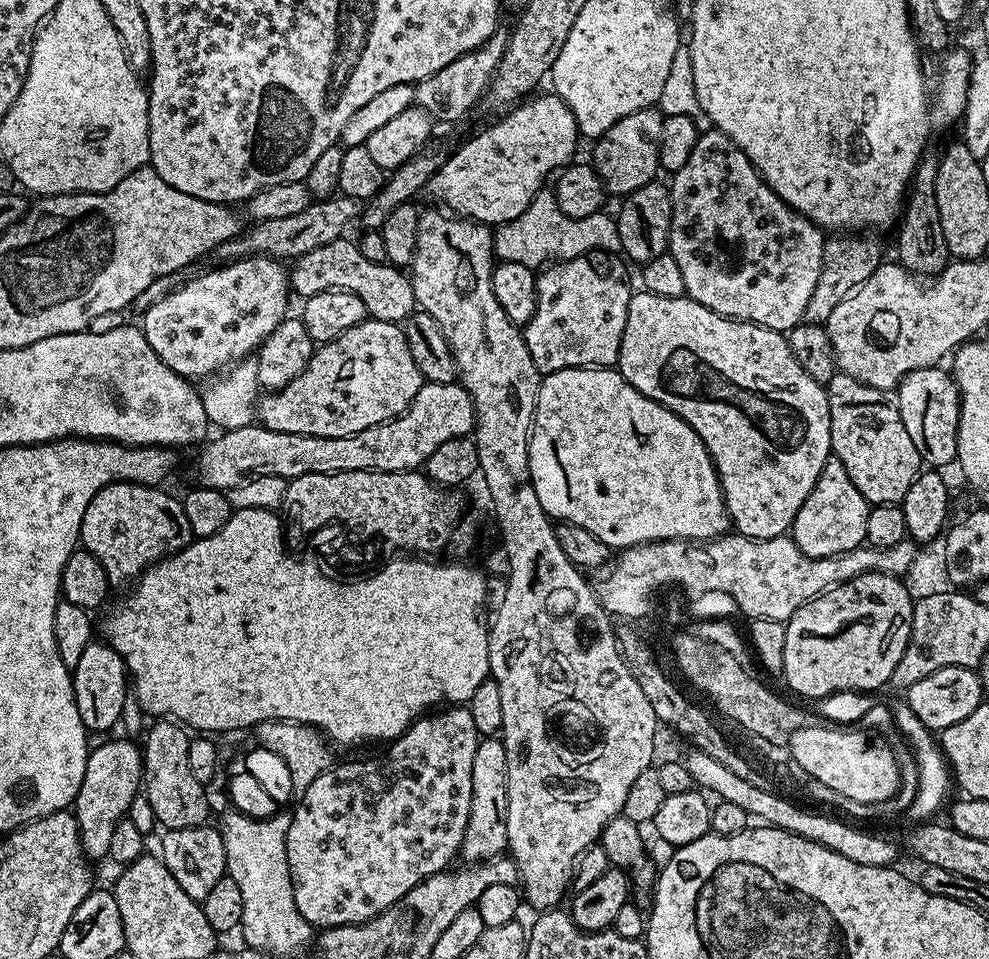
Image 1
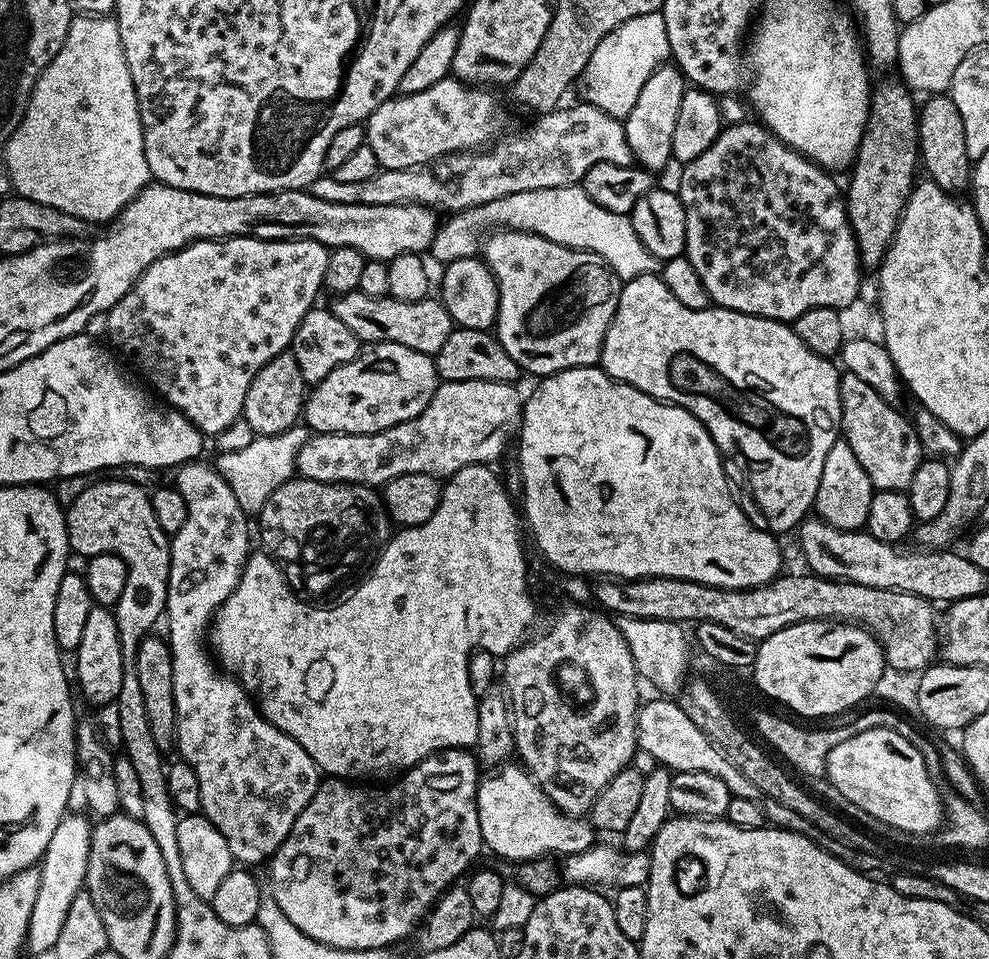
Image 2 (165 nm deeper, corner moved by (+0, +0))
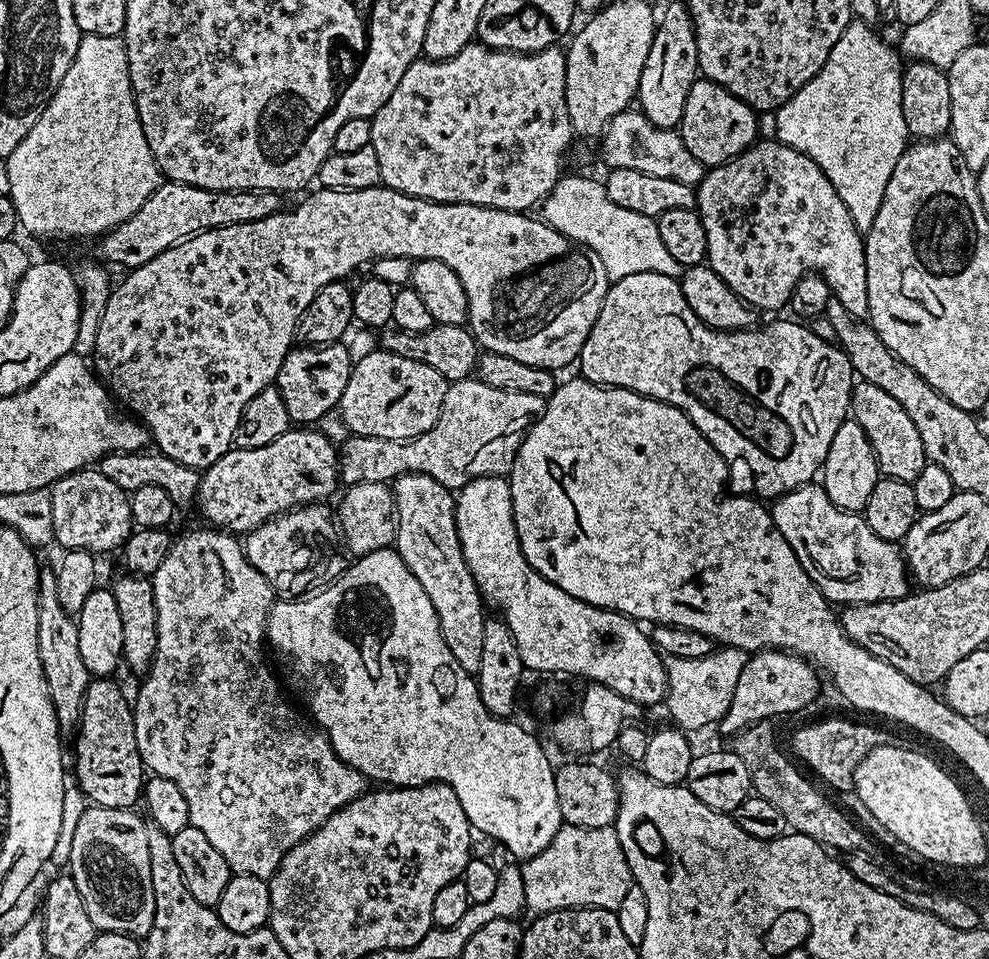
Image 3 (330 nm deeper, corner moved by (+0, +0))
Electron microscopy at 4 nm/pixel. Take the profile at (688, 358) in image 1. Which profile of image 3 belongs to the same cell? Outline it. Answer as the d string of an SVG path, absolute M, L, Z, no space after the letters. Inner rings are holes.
M653 272L626 274L626 278L609 283L608 293L602 302L602 310L598 310L598 318L594 318L594 326L586 342L580 347L579 375L595 384L602 384L609 388L625 388L631 392L637 392L640 396L649 396L651 400L661 400L663 404L682 409L692 419L694 426L698 426L700 433L712 443L714 450L718 450L720 457L728 463L729 473L736 475L737 472L744 479L745 486L753 488L753 490L748 490L760 498L784 496L790 490L813 483L821 475L824 459L830 450L830 442L834 442L834 434L838 434L838 426L842 426L842 422L849 419L854 383L852 363L838 343L822 341L818 338L818 334L812 332L807 323L797 322L792 318L787 319L776 320L773 324L766 325L765 328L753 326L734 332L721 332L703 324L698 314L694 314L694 310L686 306L686 298L682 298L680 281L677 277Z

